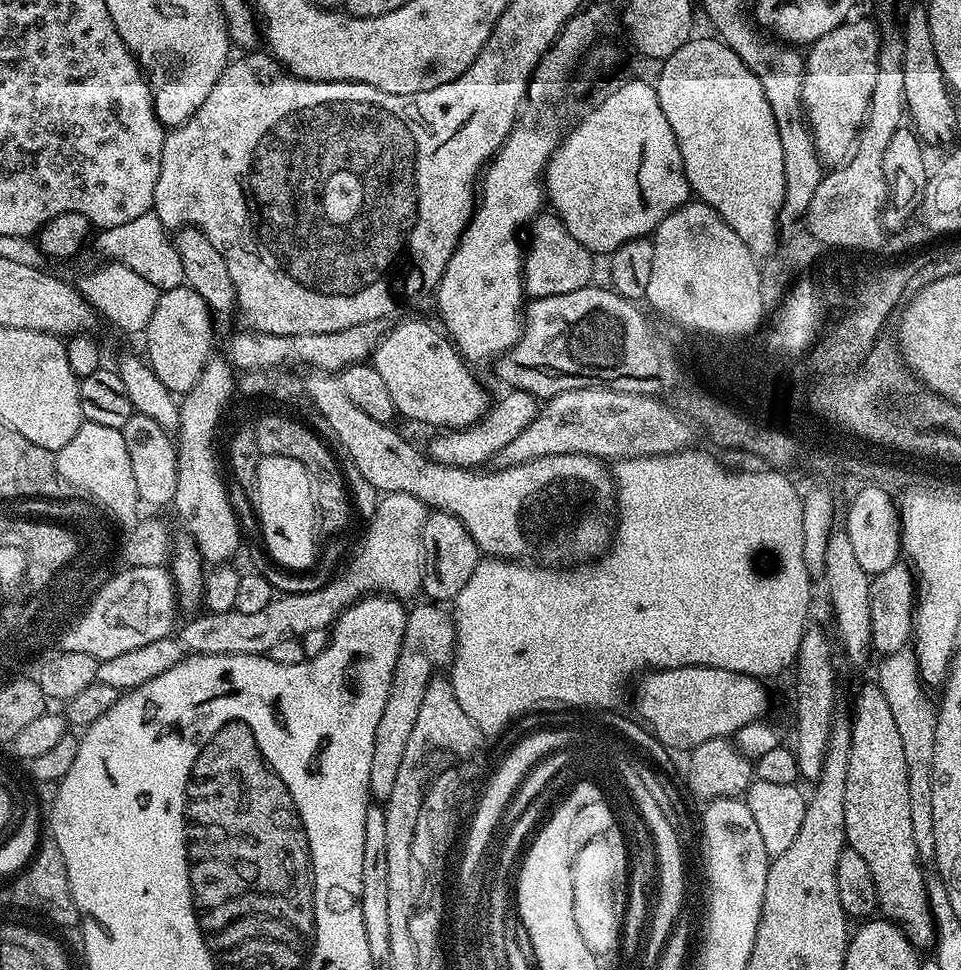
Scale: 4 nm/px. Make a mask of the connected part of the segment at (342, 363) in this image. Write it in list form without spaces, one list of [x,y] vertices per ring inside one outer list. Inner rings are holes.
[[[371,320],[358,326],[346,326],[346,330],[334,330],[330,334],[303,332],[293,336],[243,331],[229,342],[226,353],[228,363],[235,369],[280,367],[296,370],[300,368],[299,364],[305,364],[308,370],[339,374],[345,368],[371,361],[372,353],[386,333],[386,324],[383,320]]]

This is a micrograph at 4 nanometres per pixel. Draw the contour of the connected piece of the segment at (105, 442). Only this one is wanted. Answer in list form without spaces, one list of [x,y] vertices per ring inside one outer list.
[[[98,422],[81,423],[78,434],[66,442],[56,453],[56,465],[58,474],[66,478],[81,493],[85,492],[88,496],[93,496],[118,523],[123,526],[131,526],[141,519],[142,501],[138,494],[138,485],[134,482],[134,469],[130,466],[130,454],[126,451],[126,438],[122,438],[120,429],[110,426],[98,426]]]

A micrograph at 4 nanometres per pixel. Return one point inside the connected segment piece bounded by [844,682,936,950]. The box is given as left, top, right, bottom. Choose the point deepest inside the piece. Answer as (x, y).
(877, 825)

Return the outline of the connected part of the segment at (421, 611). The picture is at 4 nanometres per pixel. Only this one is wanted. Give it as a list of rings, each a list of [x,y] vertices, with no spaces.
[[[423,602],[416,609],[408,612],[406,630],[402,636],[402,650],[398,654],[398,662],[394,668],[392,689],[386,698],[386,706],[382,710],[382,718],[378,721],[378,730],[374,730],[374,755],[370,761],[371,799],[383,802],[390,798],[390,790],[394,787],[398,766],[402,766],[402,754],[406,750],[406,741],[410,738],[410,730],[414,730],[414,718],[418,718],[418,709],[422,706],[422,694],[426,694],[426,686],[437,675],[436,664],[451,665],[456,657],[456,622],[447,607],[436,602]]]

